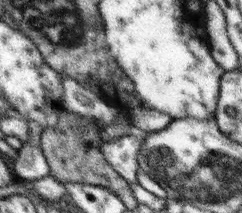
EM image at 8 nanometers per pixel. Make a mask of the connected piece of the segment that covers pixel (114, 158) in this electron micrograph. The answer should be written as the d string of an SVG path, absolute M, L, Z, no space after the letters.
M130 125L129 135L115 139L111 132L106 130L101 134L101 151L105 160L128 183L139 183L137 172L139 171L138 154L144 144L146 136L152 132L144 131L139 127Z

